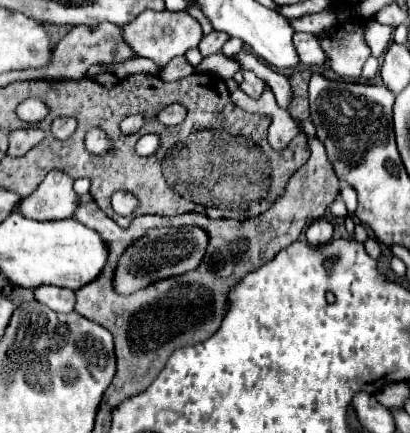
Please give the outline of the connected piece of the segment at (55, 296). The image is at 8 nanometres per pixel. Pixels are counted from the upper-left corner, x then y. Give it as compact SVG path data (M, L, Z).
M43 285L43 287L33 289L33 295L39 303L47 305L49 309L53 309L57 313L73 311L75 293L71 289L63 289L63 287L55 287L55 285Z

